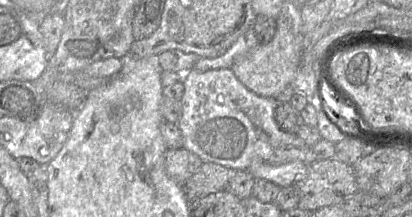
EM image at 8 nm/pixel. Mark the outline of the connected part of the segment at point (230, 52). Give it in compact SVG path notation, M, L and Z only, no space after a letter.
M252 27L242 34L223 55L216 58L198 58L194 69L205 72L212 69L231 68L237 58L245 55L258 45L258 40Z

